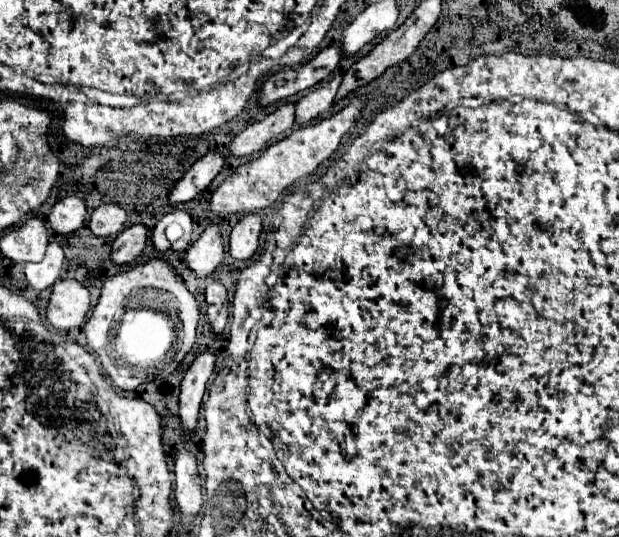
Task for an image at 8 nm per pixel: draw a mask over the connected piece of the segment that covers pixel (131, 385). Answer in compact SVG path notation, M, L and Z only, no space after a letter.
M154 258L144 266L130 266L126 272L108 276L104 280L100 300L92 316L84 324L84 332L88 346L98 354L100 364L112 384L124 392L136 392L140 384L156 378L166 378L180 366L184 356L194 348L198 318L200 310L196 298L186 290L186 286L166 260Z

